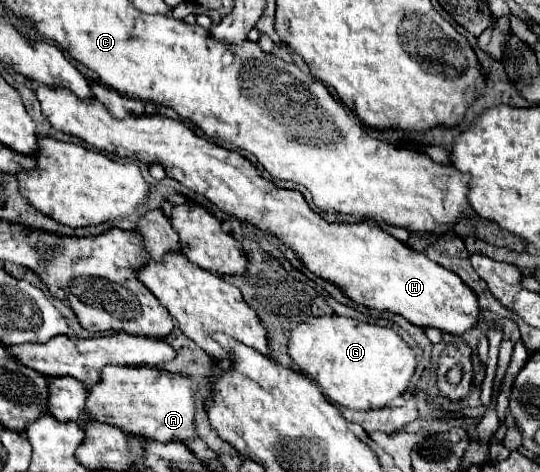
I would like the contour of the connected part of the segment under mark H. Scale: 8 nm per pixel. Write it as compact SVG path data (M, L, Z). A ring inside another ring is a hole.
M35 81L33 85L43 115L57 131L77 135L91 147L119 157L139 159L147 165L163 165L167 177L173 177L195 193L207 197L225 213L275 233L281 243L295 251L311 273L339 285L355 303L379 311L393 311L419 327L437 327L443 333L459 337L473 329L481 319L477 293L465 285L457 273L451 273L431 261L425 253L397 241L379 229L375 221L327 223L307 205L299 191L277 187L273 181L261 177L259 169L237 151L229 151L197 137L181 121L163 115L115 119L95 97L91 101L81 99L63 85L57 89Z

